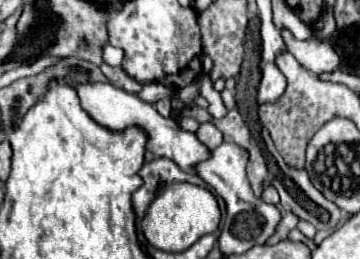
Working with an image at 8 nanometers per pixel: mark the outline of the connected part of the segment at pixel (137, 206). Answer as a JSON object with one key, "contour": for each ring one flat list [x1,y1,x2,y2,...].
{"contour":[[156,158,152,162,146,162,140,170,140,176,144,184,132,194,132,206,136,220,146,214,146,208,150,206,150,200,162,190,162,184,172,184,172,182,194,182,198,186,206,186,200,176,196,174,186,174,174,164,174,160,166,158]]}

